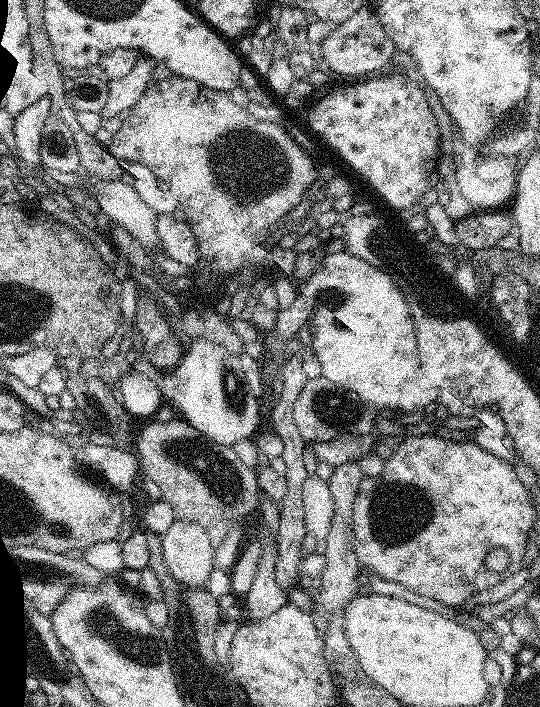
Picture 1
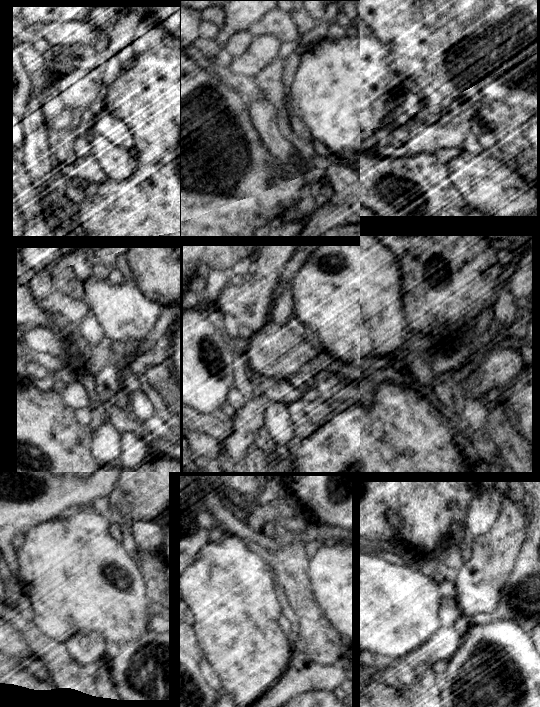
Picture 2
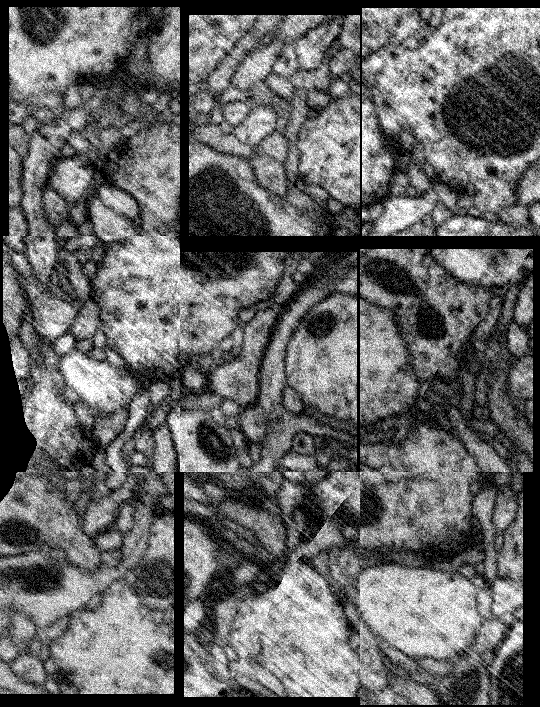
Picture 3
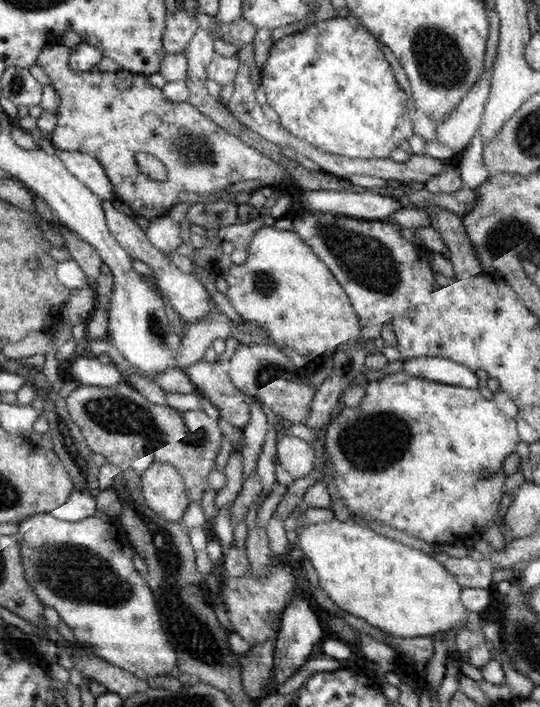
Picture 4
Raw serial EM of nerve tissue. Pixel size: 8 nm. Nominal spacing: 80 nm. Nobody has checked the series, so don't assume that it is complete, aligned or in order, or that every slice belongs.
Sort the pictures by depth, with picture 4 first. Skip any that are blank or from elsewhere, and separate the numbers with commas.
4, 1, 2, 3

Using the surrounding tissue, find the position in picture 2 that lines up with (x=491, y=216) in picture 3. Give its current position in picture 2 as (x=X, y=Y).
(x=510, y=157)

